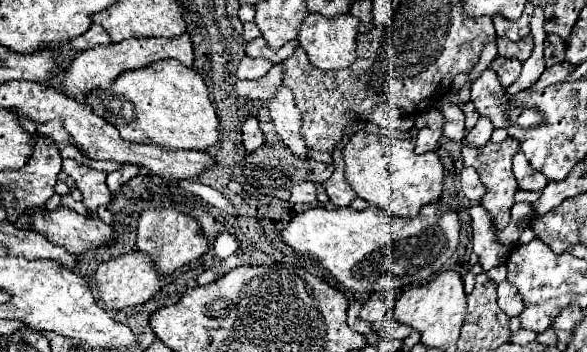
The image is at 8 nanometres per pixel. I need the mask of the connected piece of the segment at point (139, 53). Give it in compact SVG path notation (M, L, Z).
M183 33L181 37L175 39L165 39L165 37L151 37L151 39L125 39L121 43L113 43L111 47L93 47L87 51L81 51L71 67L67 69L65 77L63 77L63 91L67 97L79 99L83 101L85 95L93 89L107 89L111 81L115 81L123 71L127 69L141 69L153 61L159 59L167 59L173 57L177 61L181 61L185 67L193 65L193 47L191 47L191 39L187 33Z

